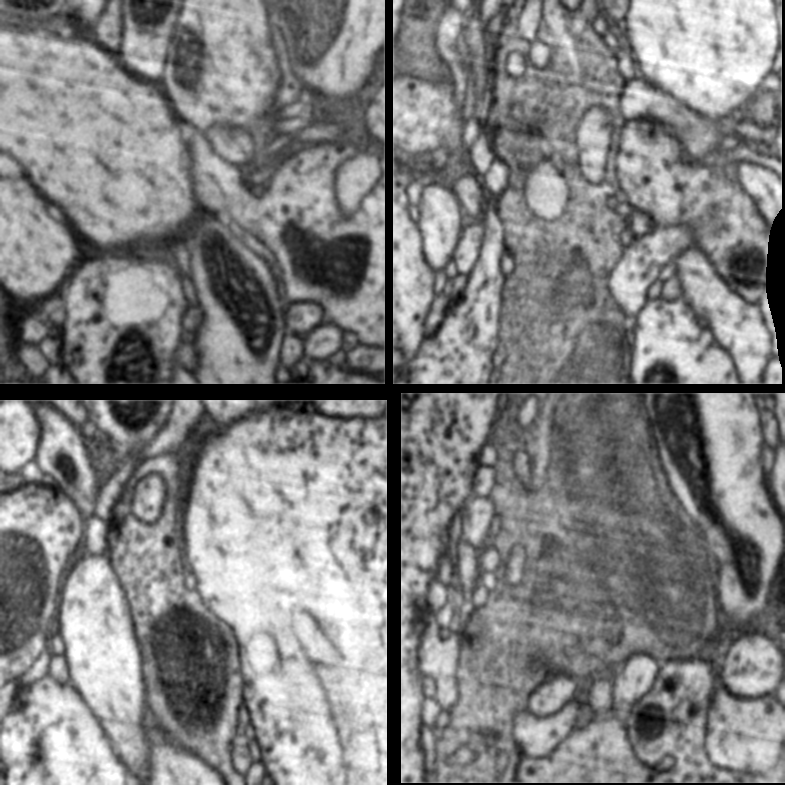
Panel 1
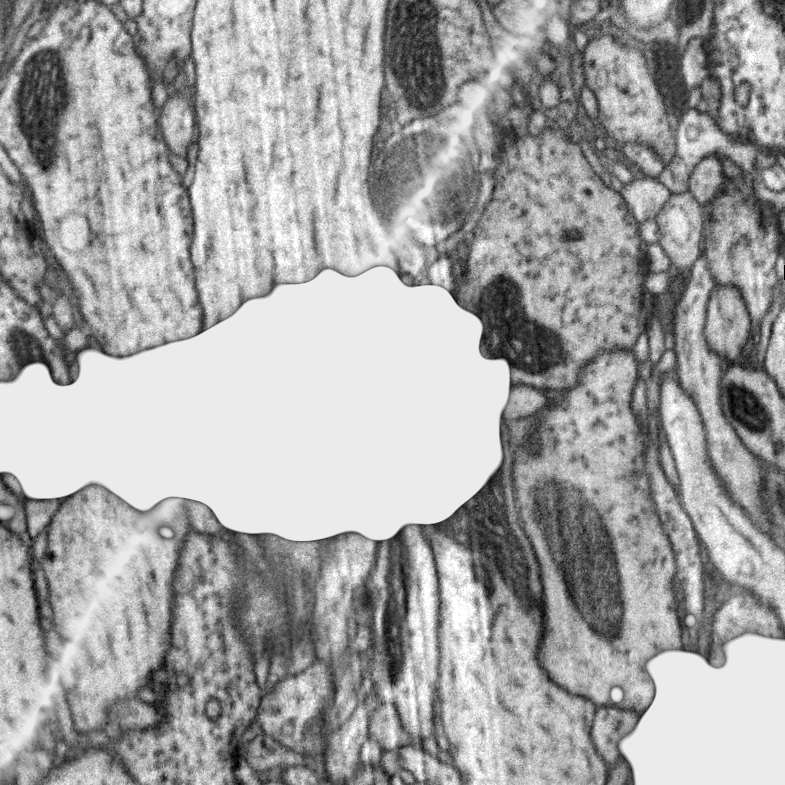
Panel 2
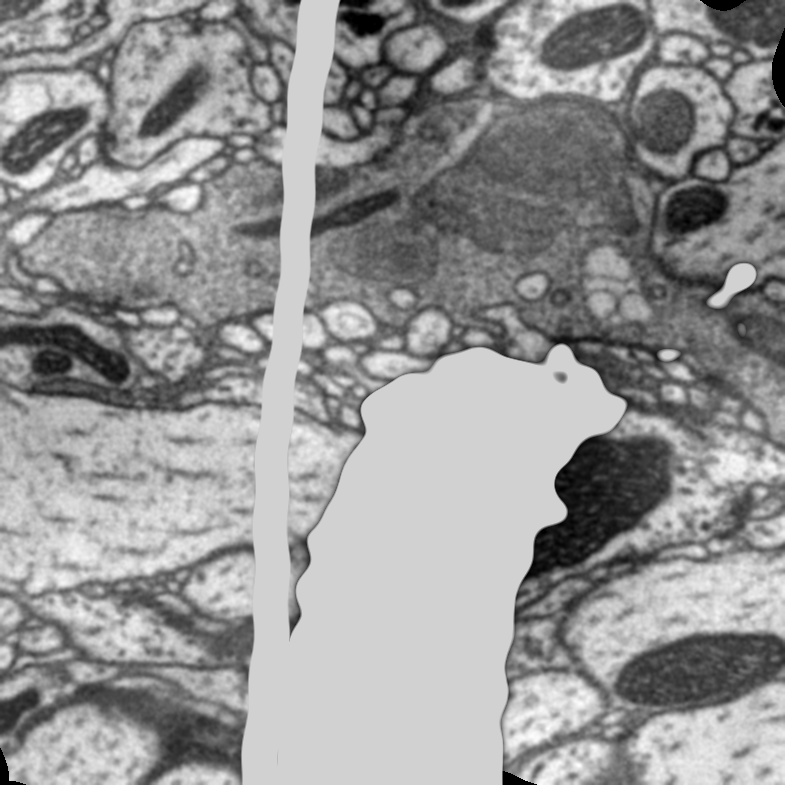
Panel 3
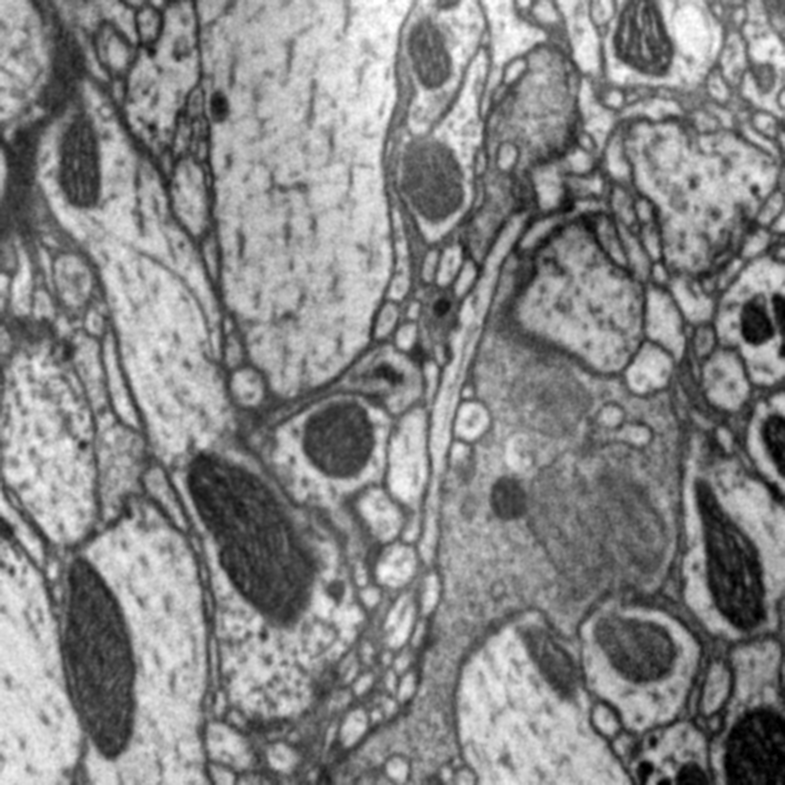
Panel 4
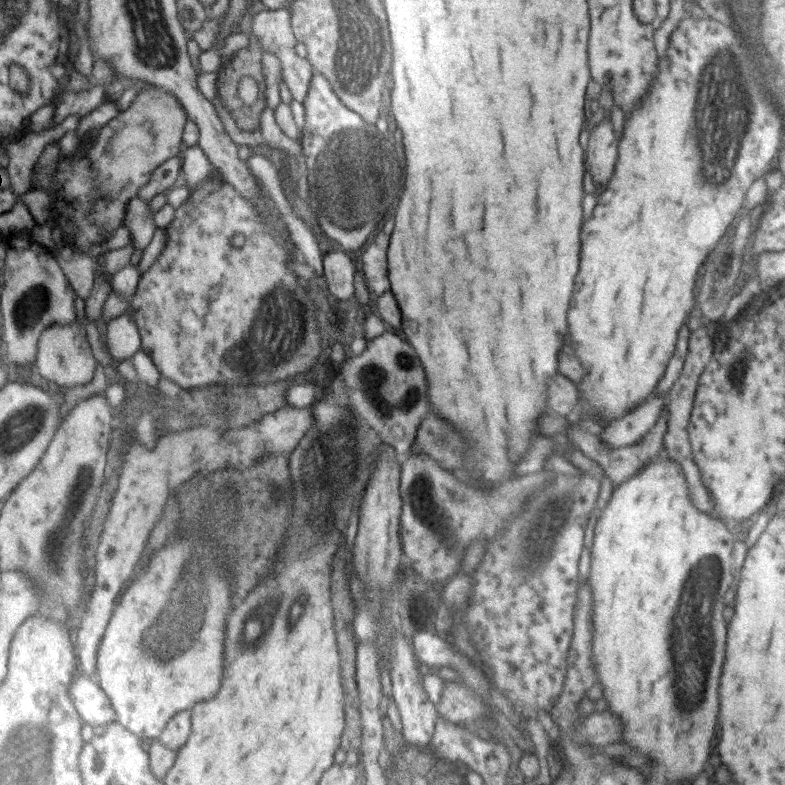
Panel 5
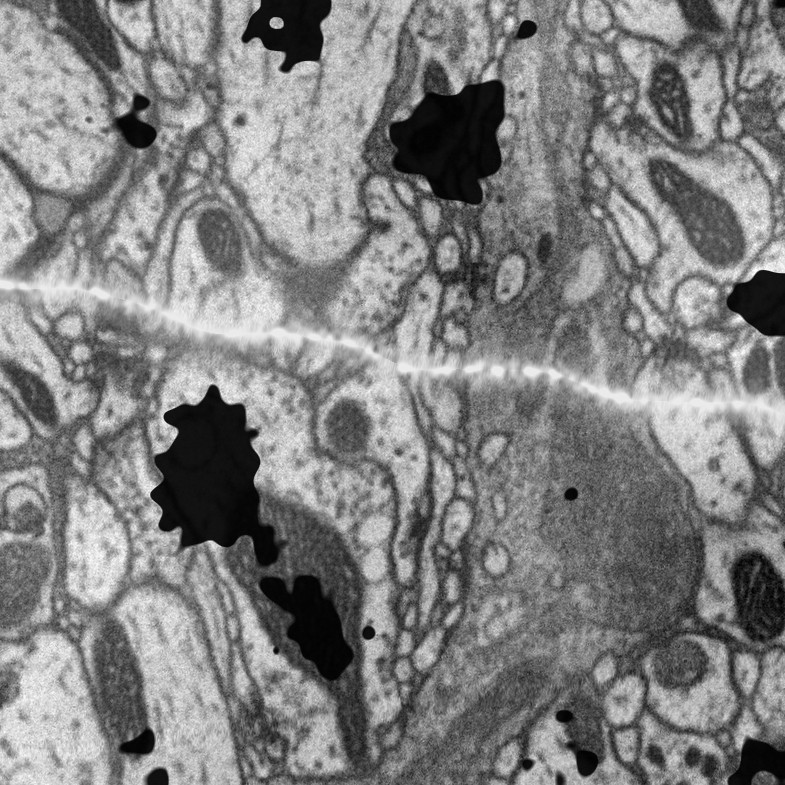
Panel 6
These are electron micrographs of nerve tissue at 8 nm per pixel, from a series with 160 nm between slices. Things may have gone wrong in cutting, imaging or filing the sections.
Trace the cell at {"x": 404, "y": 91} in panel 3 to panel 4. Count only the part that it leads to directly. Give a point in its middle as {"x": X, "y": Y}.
{"x": 663, "y": 321}

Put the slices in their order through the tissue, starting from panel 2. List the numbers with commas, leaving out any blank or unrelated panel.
2, 5, 4, 3, 6, 1

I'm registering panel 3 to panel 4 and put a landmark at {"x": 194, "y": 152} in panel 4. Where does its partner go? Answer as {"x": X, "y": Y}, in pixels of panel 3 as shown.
{"x": 145, "y": 598}

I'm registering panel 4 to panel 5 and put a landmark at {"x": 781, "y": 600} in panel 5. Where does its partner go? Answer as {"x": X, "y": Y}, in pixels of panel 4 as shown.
{"x": 3, "y": 600}

